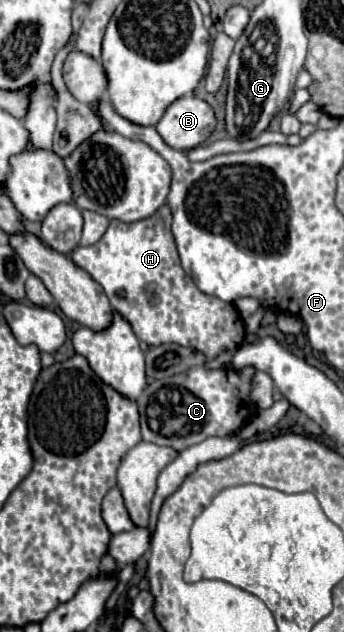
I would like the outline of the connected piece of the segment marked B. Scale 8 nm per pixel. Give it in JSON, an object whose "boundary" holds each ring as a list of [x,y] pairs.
{"boundary":[[[187,95],[169,105],[169,111],[165,111],[161,123],[157,123],[157,131],[169,147],[189,151],[205,143],[215,131],[215,125],[213,107],[199,97]]]}

